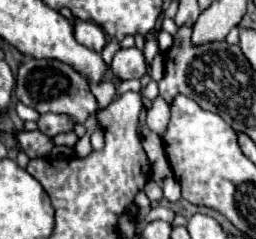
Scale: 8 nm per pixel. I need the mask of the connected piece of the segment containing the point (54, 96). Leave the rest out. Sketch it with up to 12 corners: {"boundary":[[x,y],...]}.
{"boundary":[[26,58],[16,96],[40,114],[84,124],[98,110],[90,84],[58,60]]}

